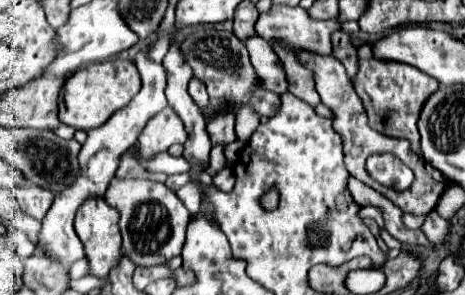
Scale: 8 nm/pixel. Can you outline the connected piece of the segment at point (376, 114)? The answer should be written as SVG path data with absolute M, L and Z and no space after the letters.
M361 44L357 48L357 58L359 58L357 62L359 70L353 78L353 86L359 98L363 100L371 126L387 136L407 138L411 142L411 148L421 156L417 118L423 102L427 100L427 94L433 94L439 88L439 82L409 64L393 60L377 60L373 56L371 44Z

